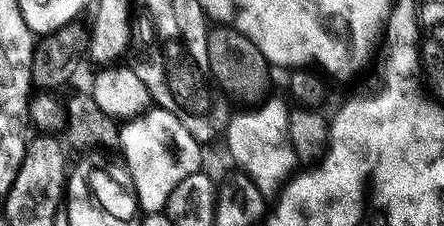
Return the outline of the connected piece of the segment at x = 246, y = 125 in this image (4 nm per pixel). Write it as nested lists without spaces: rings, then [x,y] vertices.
[[[263,99],[257,106],[247,107],[250,108],[247,112],[235,111],[224,131],[224,137],[231,158],[242,167],[239,169],[249,176],[252,182],[256,182],[263,196],[270,198],[281,192],[282,185],[290,179],[295,171],[294,164],[297,165],[299,159],[288,134],[291,105],[282,100],[268,99]]]

